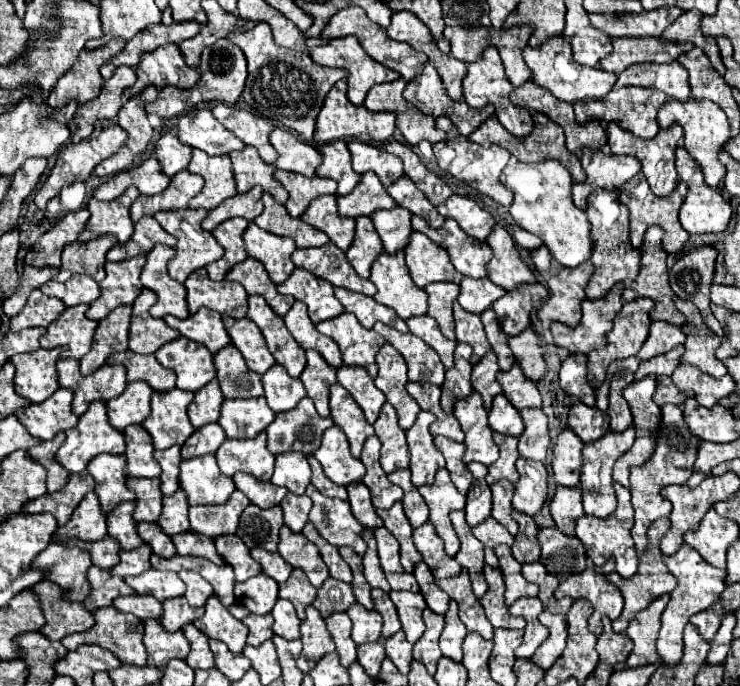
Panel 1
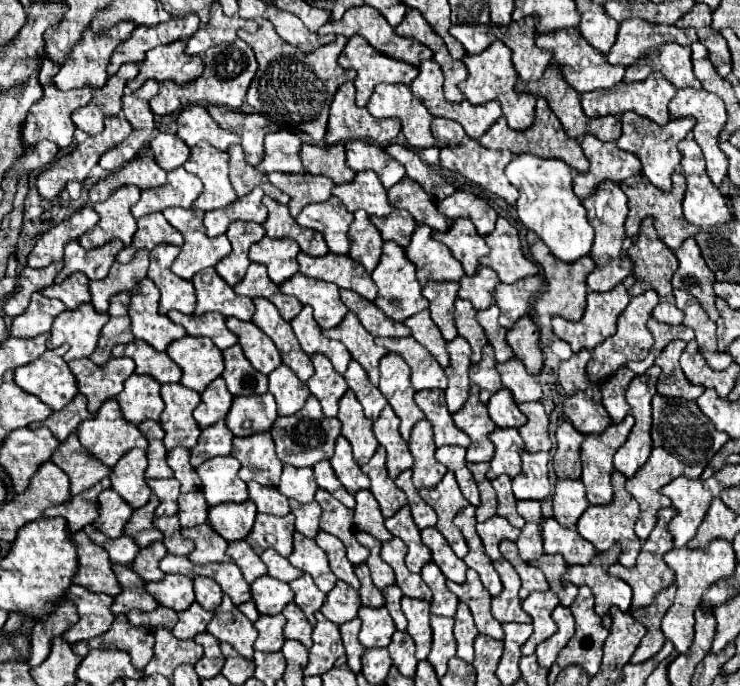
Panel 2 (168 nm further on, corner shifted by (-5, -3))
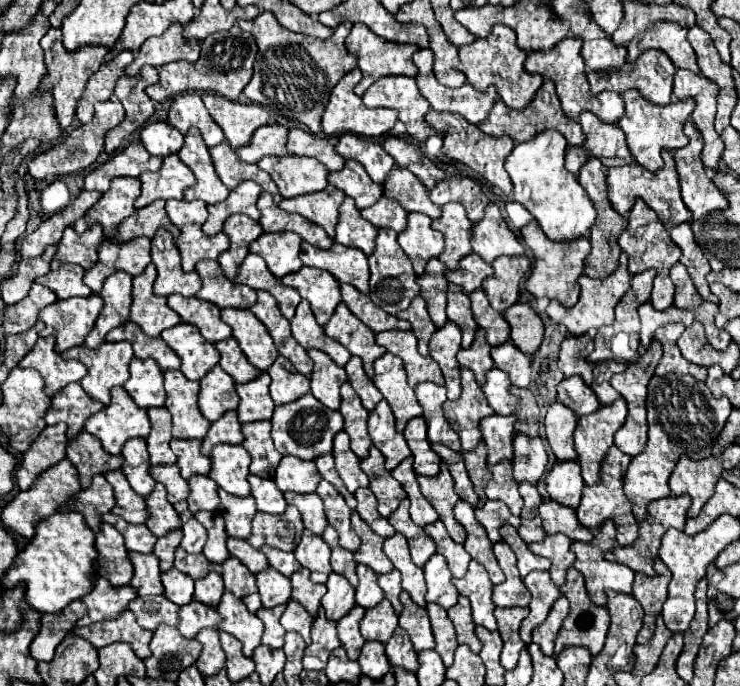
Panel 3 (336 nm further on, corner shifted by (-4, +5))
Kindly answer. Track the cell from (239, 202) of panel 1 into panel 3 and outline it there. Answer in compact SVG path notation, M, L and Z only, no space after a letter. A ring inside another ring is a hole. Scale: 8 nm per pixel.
M247 180L247 182L241 182L237 188L233 188L231 194L227 196L227 200L207 206L209 218L203 224L203 234L213 236L213 234L221 232L225 218L229 218L233 214L247 214L253 220L257 220L261 216L259 208L257 208L259 194L261 194L261 186L257 182Z

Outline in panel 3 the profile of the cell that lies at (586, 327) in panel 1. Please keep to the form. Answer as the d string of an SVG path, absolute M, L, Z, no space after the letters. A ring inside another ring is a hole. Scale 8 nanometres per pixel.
M621 254L621 264L619 264L619 268L609 278L593 280L589 276L581 276L579 284L581 284L581 298L579 298L579 302L573 308L565 308L565 306L561 306L555 300L551 300L551 304L547 306L547 316L553 322L563 324L569 330L571 336L593 334L601 326L609 326L613 322L613 308L617 306L617 302L623 298L623 294L631 286L631 274L627 272L627 256Z

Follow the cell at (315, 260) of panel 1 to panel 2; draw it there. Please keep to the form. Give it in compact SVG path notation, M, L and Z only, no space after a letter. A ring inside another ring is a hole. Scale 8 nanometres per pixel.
M300 252L298 264L300 264L300 272L304 276L334 282L338 288L354 290L360 296L364 296L366 300L376 298L378 290L370 278L370 274L364 270L364 266L360 266L358 262L354 262L348 256L338 256L338 254L328 252L326 256L314 258L314 256Z

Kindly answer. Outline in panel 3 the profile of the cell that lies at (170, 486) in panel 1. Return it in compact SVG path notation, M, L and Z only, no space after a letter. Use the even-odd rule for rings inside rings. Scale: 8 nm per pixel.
M171 440L171 450L177 456L177 466L185 480L189 480L195 474L207 474L211 468L209 458L199 452L199 446L201 440Z

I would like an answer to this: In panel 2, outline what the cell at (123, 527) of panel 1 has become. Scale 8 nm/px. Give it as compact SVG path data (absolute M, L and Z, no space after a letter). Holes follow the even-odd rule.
M152 494L146 506L134 510L134 516L130 518L130 522L126 526L126 534L136 538L140 548L146 548L152 542L164 538L164 534L160 530L156 530L156 526L154 526L154 518L156 518L154 510L158 508L158 504L160 504L160 500Z

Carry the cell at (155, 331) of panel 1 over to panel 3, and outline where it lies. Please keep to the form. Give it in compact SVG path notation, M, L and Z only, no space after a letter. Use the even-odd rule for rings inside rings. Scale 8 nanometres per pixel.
M149 264L143 274L133 278L131 322L135 322L147 336L159 336L165 328L173 328L181 322L181 316L167 306L167 300L153 294L155 278L155 264Z

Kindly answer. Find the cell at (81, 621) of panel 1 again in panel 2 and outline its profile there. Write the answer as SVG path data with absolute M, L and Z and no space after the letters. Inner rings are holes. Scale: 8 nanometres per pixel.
M74 584L70 586L66 598L78 606L78 614L80 614L80 622L62 636L70 644L90 640L94 636L102 636L104 632L110 630L114 622L114 614L110 610L114 596L96 594L96 592L86 590L84 586Z

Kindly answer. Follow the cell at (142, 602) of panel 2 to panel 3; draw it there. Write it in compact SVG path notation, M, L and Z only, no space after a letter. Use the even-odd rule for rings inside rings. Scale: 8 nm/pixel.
M129 552L131 564L133 564L133 578L131 586L137 590L137 596L149 596L149 594L163 594L163 586L159 580L159 558L155 554L139 554Z

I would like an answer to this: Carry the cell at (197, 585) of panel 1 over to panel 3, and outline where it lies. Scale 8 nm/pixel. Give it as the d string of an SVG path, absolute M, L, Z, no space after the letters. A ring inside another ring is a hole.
M211 572L199 580L195 580L195 594L193 598L207 604L207 606L217 606L219 600L221 600L221 594L223 594L223 578L221 574L217 572Z

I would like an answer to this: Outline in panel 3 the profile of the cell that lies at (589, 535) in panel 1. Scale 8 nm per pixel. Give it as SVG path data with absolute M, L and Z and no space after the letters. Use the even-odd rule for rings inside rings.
M611 446L607 456L605 456L605 462L603 462L603 468L601 468L601 482L599 486L585 486L583 490L583 498L581 498L581 504L579 508L575 510L579 522L585 526L585 528L599 528L605 520L613 520L615 526L617 526L617 544L619 546L629 546L637 540L637 534L639 534L639 526L637 526L637 520L631 512L631 502L629 498L623 494L623 474L629 466L631 458L627 454L623 454L619 448Z

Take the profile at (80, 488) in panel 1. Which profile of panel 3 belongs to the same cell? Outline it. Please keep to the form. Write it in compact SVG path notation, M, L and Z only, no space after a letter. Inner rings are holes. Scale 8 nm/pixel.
M97 474L91 480L91 486L81 490L73 496L73 500L67 502L67 506L73 504L77 512L83 514L85 522L91 526L91 530L99 530L101 514L109 512L115 506L115 496L111 484L105 480L103 474Z

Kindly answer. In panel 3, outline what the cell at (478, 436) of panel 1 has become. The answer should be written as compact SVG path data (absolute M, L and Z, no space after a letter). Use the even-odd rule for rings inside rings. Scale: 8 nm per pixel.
M461 368L461 386L463 386L461 396L453 402L447 400L443 404L443 412L447 422L459 432L463 450L473 450L479 442L483 442L479 422L491 416L493 410L475 376L467 368Z

